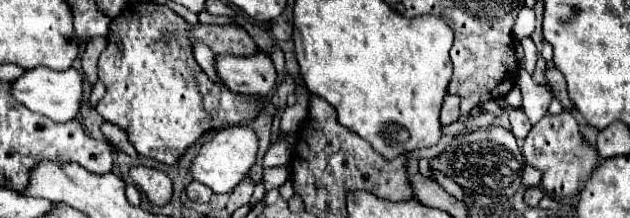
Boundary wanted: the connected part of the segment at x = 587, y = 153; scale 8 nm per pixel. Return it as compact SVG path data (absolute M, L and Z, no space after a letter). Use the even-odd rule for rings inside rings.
M562 111L560 115L546 115L542 117L542 121L538 121L532 131L528 133L528 137L524 139L524 149L522 149L526 163L542 169L542 183L548 191L556 193L556 195L578 195L578 191L582 189L584 181L590 179L590 173L594 171L594 167L600 163L598 153L582 143L582 135L578 129L578 123L574 119L572 113Z

